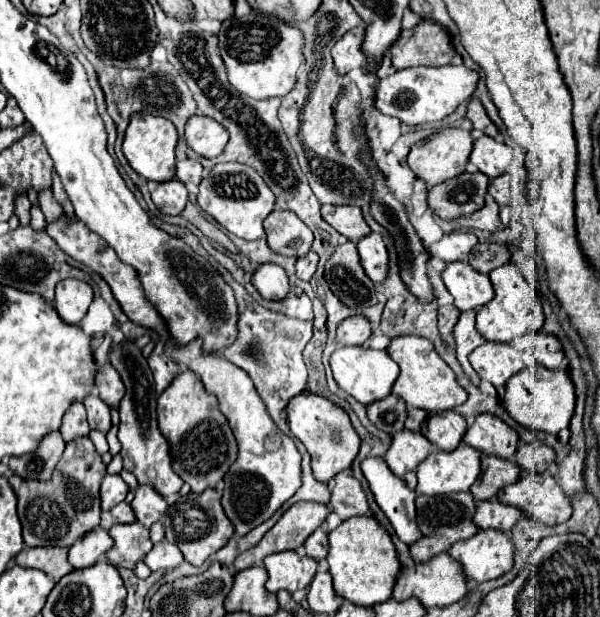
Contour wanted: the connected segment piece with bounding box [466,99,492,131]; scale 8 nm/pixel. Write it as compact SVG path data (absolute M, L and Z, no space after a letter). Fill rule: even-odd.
M472 99L472 101L468 103L466 117L472 121L474 129L480 129L480 131L484 131L488 125L492 125L492 121L488 119L488 115L486 115L486 111L484 111L482 103L480 103L480 101L476 101L476 99Z

